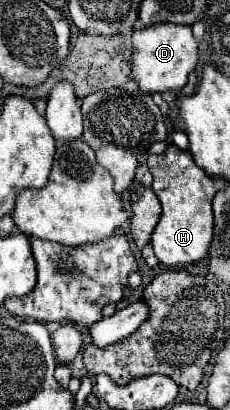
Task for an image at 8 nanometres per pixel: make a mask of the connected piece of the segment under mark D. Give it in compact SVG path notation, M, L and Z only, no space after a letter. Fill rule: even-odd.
M159 23L153 27L133 31L133 53L131 53L131 73L129 79L149 95L163 91L177 91L185 87L187 75L197 67L197 41L189 25Z

